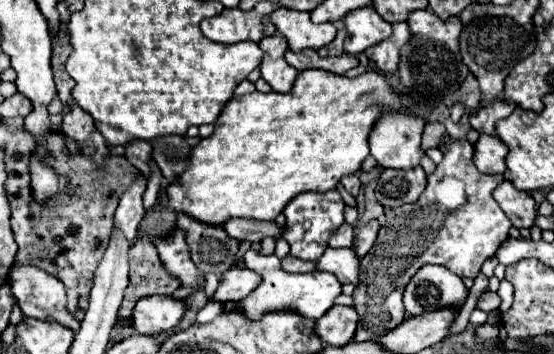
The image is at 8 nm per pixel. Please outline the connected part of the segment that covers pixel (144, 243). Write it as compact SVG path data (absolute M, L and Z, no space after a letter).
M141 236L133 242L129 250L129 264L129 286L119 308L121 320L131 318L131 308L139 298L153 294L171 296L179 288L179 280L171 280L171 276L163 272L163 266L159 264L159 256L149 236Z

